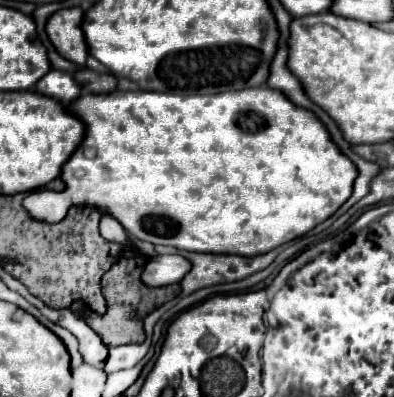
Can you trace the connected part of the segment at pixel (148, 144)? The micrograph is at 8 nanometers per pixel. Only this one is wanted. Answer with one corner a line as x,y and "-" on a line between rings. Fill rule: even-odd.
261,86
257,90
241,90
233,94
217,94
217,96
177,96
177,94
165,94
165,92
123,92
115,90
113,94
81,94
77,102
69,106
69,110
79,116
85,126
85,140
81,146
73,152
73,156
63,166
61,178
67,184
67,188
61,192
45,190
43,194
29,194
23,200
23,206
33,214
37,220
45,222
59,222
67,208
73,204
79,206
97,206
101,212
109,212
113,218
121,222
121,226
135,238
151,242
151,244
163,244
173,246
177,250
191,252
213,252
213,254
241,254
241,256
257,256
265,254
289,240
295,240
309,230
313,230
317,224
327,220
331,214
339,210
339,206
351,196
353,182
357,178
357,166
333,144
331,136
327,134
327,128
323,122
315,118
313,112
307,108
301,108
279,90

